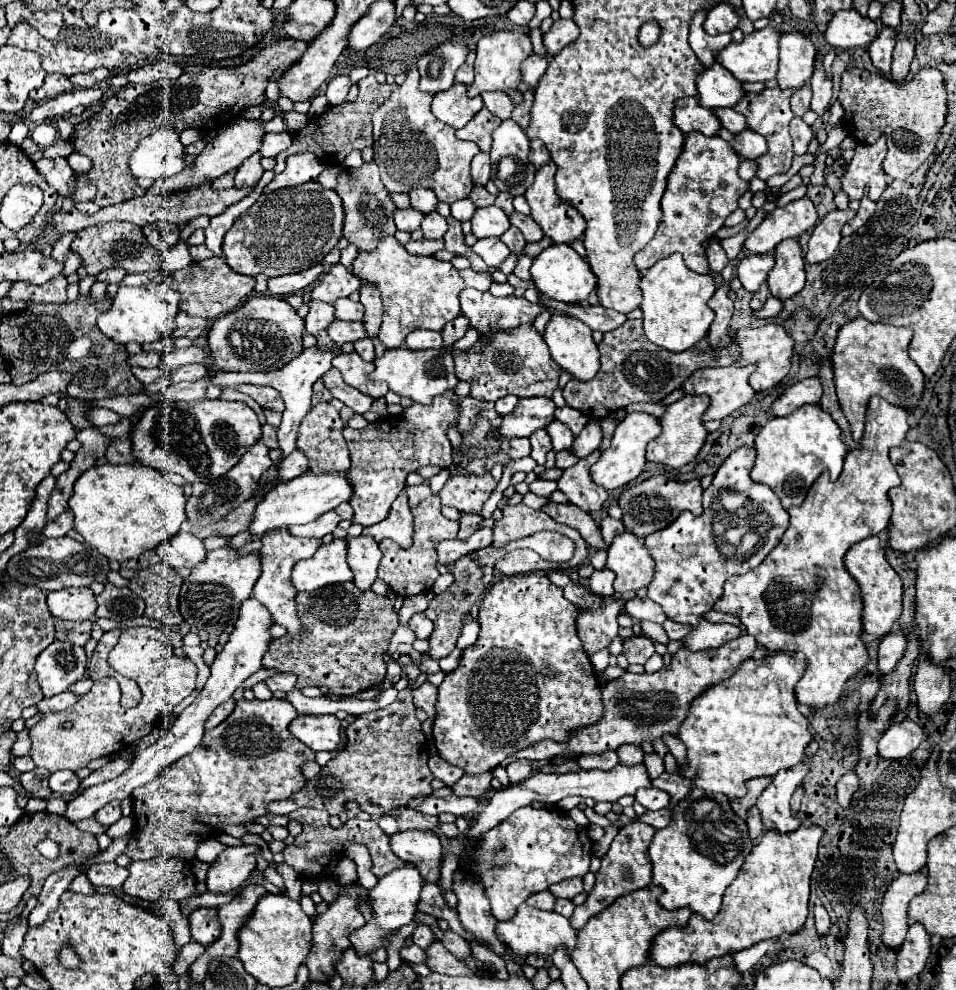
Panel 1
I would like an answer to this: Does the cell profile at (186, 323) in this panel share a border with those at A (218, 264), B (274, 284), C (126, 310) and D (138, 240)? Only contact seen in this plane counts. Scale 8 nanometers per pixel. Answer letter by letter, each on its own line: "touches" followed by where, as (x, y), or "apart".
A: touches (191, 315)
B: apart
C: touches (174, 323)
D: apart

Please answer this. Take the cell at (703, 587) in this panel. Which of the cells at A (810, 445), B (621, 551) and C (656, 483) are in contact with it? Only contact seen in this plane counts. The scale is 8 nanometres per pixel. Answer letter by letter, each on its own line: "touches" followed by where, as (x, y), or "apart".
A: touches (763, 483)
B: touches (651, 558)
C: touches (680, 514)

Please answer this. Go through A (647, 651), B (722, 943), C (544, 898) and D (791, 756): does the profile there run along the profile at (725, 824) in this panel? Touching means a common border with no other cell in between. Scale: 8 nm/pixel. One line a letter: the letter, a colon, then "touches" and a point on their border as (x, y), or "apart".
A: apart
B: touches (725, 890)
C: apart
D: touches (712, 793)

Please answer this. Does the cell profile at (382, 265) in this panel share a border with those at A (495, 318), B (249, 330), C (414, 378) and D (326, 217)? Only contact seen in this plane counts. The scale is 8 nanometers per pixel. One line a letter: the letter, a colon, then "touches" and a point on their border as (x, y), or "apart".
A: touches (468, 288)
B: apart
C: touches (395, 347)
D: apart

